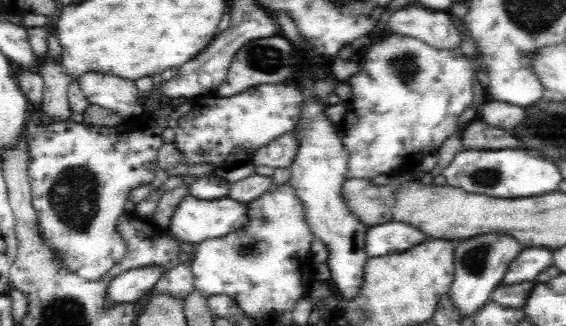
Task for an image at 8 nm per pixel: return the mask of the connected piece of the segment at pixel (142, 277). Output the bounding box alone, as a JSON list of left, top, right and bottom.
[105,266,164,306]

